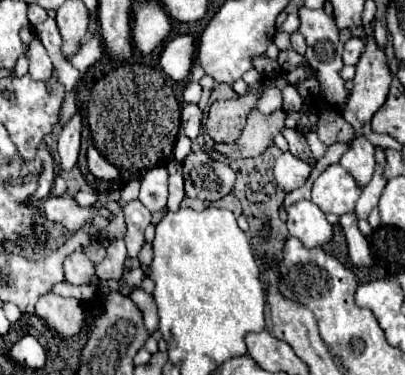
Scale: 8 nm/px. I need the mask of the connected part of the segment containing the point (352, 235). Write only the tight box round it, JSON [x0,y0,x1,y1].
[339,213,375,269]

